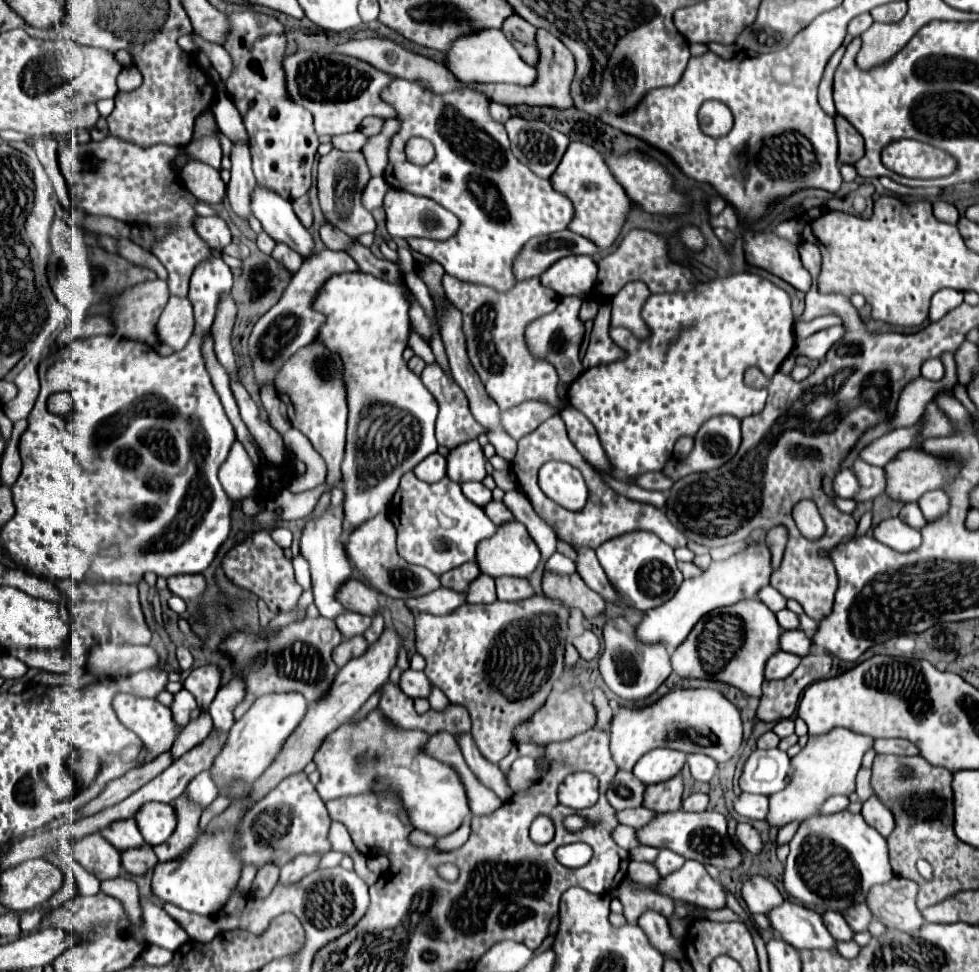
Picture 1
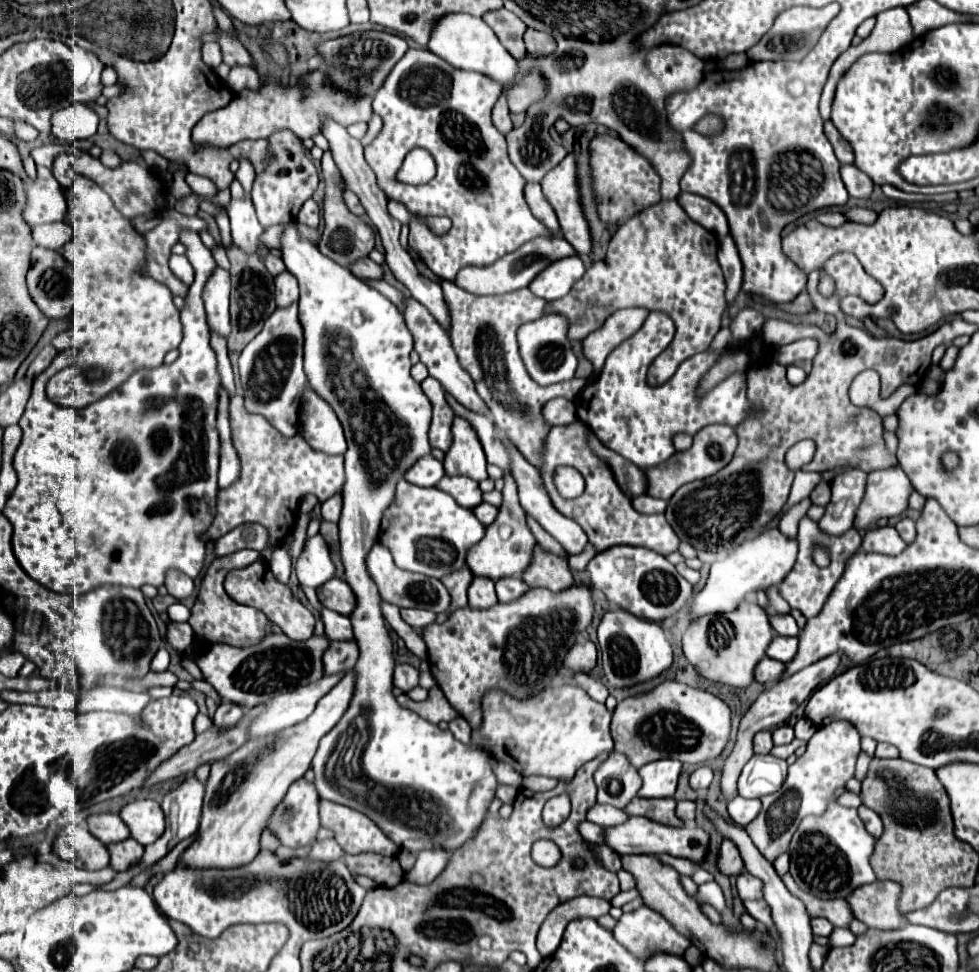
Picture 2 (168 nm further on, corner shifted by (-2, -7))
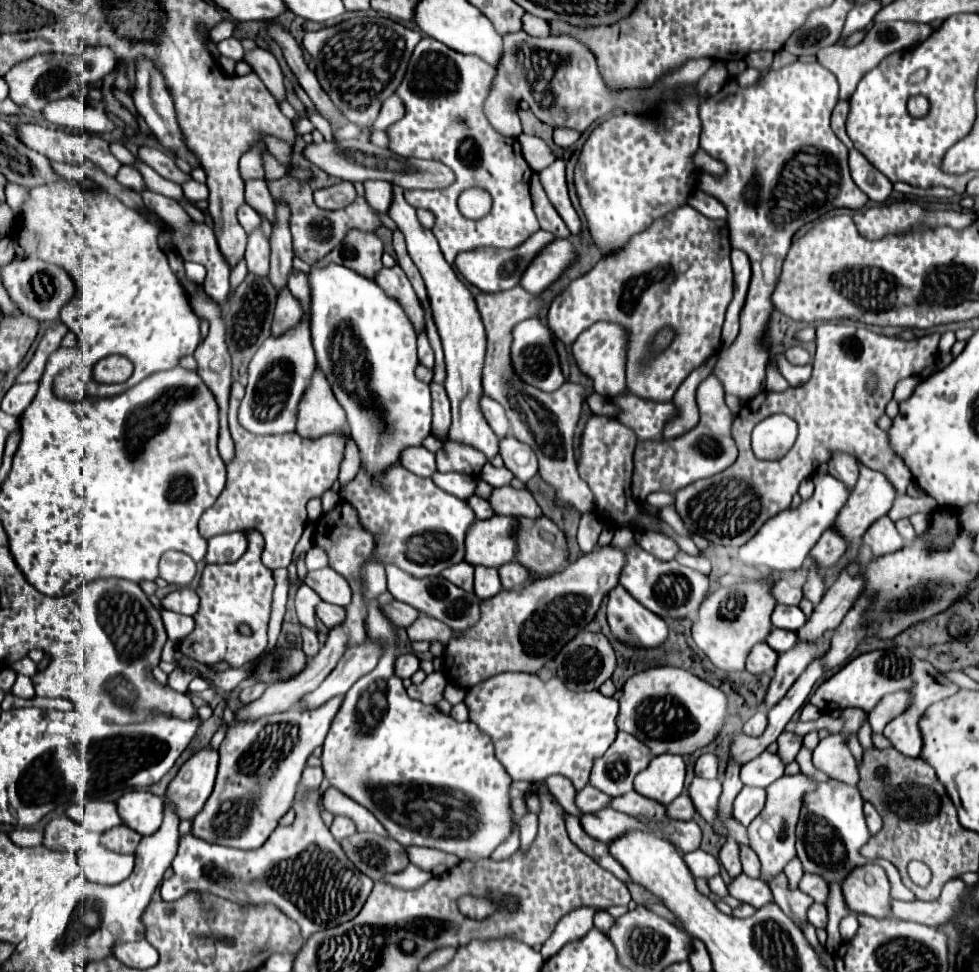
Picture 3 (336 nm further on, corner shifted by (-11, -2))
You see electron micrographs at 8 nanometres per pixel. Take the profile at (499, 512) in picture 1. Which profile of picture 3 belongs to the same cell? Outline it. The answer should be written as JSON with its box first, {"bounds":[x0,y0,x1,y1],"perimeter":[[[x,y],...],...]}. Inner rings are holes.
{"bounds":[466,496,494,520],"perimeter":[[[472,496],[466,500],[472,508],[474,508],[474,514],[478,520],[486,520],[490,516],[494,516],[494,508],[490,506],[490,502],[486,498],[478,498],[478,496]]]}

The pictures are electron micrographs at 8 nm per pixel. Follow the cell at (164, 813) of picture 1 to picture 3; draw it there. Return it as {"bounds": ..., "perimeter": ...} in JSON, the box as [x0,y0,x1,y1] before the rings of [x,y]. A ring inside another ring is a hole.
{"bounds":[116,792,164,836],"perimeter":[[[128,792],[118,798],[116,806],[124,824],[142,836],[150,836],[162,826],[164,800],[152,792]]]}

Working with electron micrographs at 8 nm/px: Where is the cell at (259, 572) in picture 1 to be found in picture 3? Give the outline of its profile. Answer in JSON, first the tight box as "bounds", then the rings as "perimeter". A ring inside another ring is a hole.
{"bounds":[300,624,320,658],"perimeter":[[[300,624],[300,636],[302,636],[302,650],[306,652],[306,656],[308,656],[308,658],[316,656],[318,648],[320,648],[316,630],[310,630],[310,628],[306,628],[304,624]]]}

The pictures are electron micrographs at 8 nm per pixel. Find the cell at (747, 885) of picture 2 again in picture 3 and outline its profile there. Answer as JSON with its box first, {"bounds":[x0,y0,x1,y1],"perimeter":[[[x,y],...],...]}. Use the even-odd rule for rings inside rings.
{"bounds":[740,846,760,880],"perimeter":[[[742,846],[742,850],[740,850],[740,860],[742,860],[742,870],[744,870],[744,874],[758,880],[758,878],[760,878],[760,860],[758,860],[758,856],[754,854],[754,850]]]}

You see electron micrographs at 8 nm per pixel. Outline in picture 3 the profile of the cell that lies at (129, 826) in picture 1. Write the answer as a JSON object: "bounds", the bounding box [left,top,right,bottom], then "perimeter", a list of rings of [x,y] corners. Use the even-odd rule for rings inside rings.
{"bounds":[78,800,122,834],"perimeter":[[[102,800],[86,802],[84,814],[78,822],[84,828],[88,828],[92,832],[98,832],[98,834],[104,834],[106,830],[116,828],[116,826],[122,826],[122,818],[116,810],[116,804],[114,802],[102,802]]]}

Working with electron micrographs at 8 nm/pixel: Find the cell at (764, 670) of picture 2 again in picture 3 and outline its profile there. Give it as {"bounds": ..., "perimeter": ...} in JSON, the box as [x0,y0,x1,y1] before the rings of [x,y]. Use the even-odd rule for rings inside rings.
{"bounds":[746,644,778,674],"perimeter":[[[758,644],[746,660],[746,670],[750,674],[770,674],[778,662],[778,654],[768,644]]]}

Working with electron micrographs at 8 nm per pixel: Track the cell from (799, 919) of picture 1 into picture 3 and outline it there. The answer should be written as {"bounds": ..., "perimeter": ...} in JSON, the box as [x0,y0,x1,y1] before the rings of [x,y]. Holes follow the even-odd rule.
{"bounds":[728,874,772,908],"perimeter":[[[740,874],[738,878],[734,878],[732,884],[728,886],[728,892],[734,898],[738,898],[740,902],[746,902],[754,908],[762,908],[772,902],[772,894],[770,894],[768,884],[762,880],[748,878],[746,874]]]}

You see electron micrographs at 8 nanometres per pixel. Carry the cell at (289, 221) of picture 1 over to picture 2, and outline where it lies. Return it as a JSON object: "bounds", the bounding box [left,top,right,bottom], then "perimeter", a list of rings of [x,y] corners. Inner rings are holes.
{"bounds":[283,225,497,855],"perimeter":[[[291,225],[285,229],[283,233],[283,261],[287,265],[287,271],[291,275],[295,275],[295,279],[299,281],[299,289],[301,289],[301,299],[299,299],[299,321],[301,321],[301,327],[303,327],[303,335],[305,335],[305,375],[309,379],[309,385],[313,387],[313,391],[325,399],[331,409],[335,411],[335,415],[339,417],[341,425],[343,425],[343,431],[345,431],[345,439],[347,439],[347,451],[345,451],[345,485],[343,485],[343,511],[341,511],[341,519],[339,519],[339,543],[341,543],[341,559],[343,559],[343,565],[345,565],[345,581],[349,583],[349,587],[353,589],[355,593],[355,609],[351,613],[351,623],[353,623],[353,633],[355,633],[355,641],[359,645],[359,661],[357,665],[353,667],[353,673],[355,673],[355,691],[353,691],[353,699],[349,703],[349,709],[345,711],[345,715],[341,717],[341,721],[319,741],[319,749],[313,757],[313,771],[315,771],[315,787],[319,791],[319,797],[321,799],[327,799],[327,801],[335,801],[335,803],[341,803],[341,805],[347,805],[351,809],[357,809],[361,813],[365,813],[371,821],[375,821],[377,827],[381,827],[381,831],[393,841],[397,843],[401,849],[407,849],[407,851],[413,851],[413,855],[417,855],[419,851],[423,849],[443,849],[443,851],[457,851],[461,845],[465,845],[467,841],[471,841],[477,833],[477,827],[481,827],[485,815],[487,815],[487,809],[495,797],[495,789],[497,789],[497,779],[495,775],[491,777],[491,761],[487,757],[487,753],[479,747],[471,747],[471,745],[465,745],[465,743],[459,743],[453,733],[449,729],[439,729],[437,725],[421,719],[417,713],[409,711],[409,709],[403,709],[397,701],[395,701],[395,695],[393,695],[393,667],[395,667],[395,659],[393,659],[393,643],[391,643],[391,637],[389,637],[389,631],[385,627],[385,619],[381,615],[381,609],[379,609],[379,603],[381,603],[381,597],[379,597],[379,591],[377,591],[377,585],[373,583],[369,571],[367,571],[367,565],[365,565],[365,559],[369,555],[369,549],[377,543],[377,535],[379,535],[379,523],[381,523],[381,515],[385,511],[385,507],[389,507],[389,503],[393,501],[393,495],[395,495],[395,485],[397,481],[405,475],[405,471],[423,455],[429,455],[431,453],[431,445],[429,445],[429,439],[427,439],[427,431],[429,431],[429,423],[431,423],[431,403],[427,399],[427,395],[421,391],[421,385],[417,381],[413,381],[409,369],[411,369],[411,361],[409,361],[409,353],[413,349],[413,337],[409,335],[409,329],[405,327],[405,319],[403,315],[397,311],[397,307],[385,297],[381,295],[379,291],[375,291],[373,287],[369,287],[365,281],[357,279],[349,269],[329,261],[325,255],[321,255],[321,251],[313,245],[313,243],[305,243],[301,241],[301,237],[297,235],[297,229]],[[331,757],[337,759],[337,757],[365,757],[365,767],[363,769],[351,769],[347,765],[341,765],[339,769],[335,769],[335,763],[331,765]]]}

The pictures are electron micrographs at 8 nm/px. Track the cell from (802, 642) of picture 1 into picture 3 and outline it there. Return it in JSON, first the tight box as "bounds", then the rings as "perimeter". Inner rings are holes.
{"bounds":[766,628,798,654],"perimeter":[[[774,628],[774,630],[770,632],[768,640],[766,640],[766,644],[768,644],[772,650],[776,650],[778,654],[788,652],[788,650],[790,650],[796,642],[798,642],[796,632],[790,632],[790,630],[780,630],[780,628]]]}

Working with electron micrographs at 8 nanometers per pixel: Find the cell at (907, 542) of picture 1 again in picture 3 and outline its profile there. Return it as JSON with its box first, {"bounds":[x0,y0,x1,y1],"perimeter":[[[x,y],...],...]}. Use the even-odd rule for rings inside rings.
{"bounds":[862,516,904,556],"perimeter":[[[882,516],[880,520],[876,520],[876,522],[870,526],[870,530],[866,530],[862,542],[872,548],[872,554],[874,554],[874,556],[898,552],[898,550],[902,550],[902,546],[904,546],[902,536],[898,534],[894,522],[892,522],[888,516]]]}

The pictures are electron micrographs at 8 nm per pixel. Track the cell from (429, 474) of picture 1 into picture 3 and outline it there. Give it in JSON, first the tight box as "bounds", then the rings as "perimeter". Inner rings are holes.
{"bounds":[400,446,436,478],"perimeter":[[[424,446],[404,450],[400,456],[400,464],[412,474],[422,476],[422,478],[430,478],[436,472],[436,456]]]}

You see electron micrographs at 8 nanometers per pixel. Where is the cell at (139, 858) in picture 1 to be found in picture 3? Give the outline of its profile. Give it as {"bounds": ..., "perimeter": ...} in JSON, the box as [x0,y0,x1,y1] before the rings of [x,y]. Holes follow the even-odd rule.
{"bounds":[102,826,142,856],"perimeter":[[[116,826],[114,830],[108,830],[102,834],[102,846],[106,846],[112,852],[130,854],[130,856],[136,854],[140,840],[142,840],[142,836],[128,826]]]}

